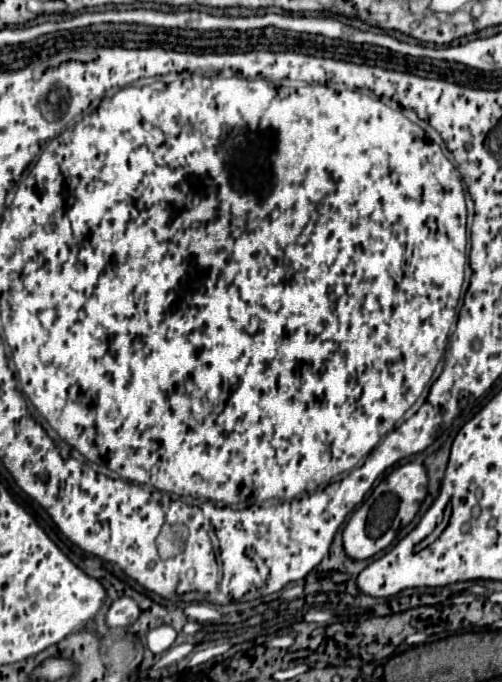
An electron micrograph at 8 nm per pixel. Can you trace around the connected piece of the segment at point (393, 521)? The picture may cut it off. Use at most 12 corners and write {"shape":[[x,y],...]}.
{"shape":[[418,462],[394,468],[350,516],[344,550],[386,550],[426,498]]}

